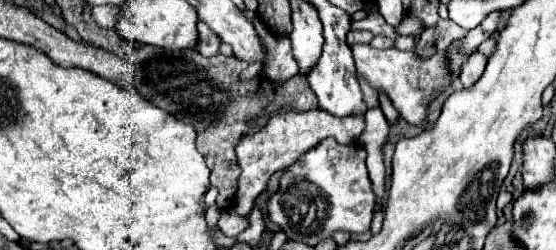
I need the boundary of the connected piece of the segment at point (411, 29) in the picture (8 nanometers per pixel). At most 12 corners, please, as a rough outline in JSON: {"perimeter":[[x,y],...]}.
{"perimeter":[[404,17],[396,27],[400,35],[418,37],[422,33],[422,25]]}

